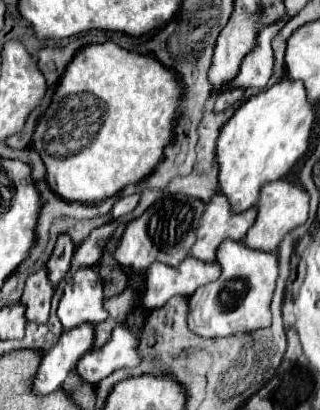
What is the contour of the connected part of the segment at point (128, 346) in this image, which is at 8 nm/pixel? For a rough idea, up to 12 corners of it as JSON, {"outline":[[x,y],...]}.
{"outline":[[117,325],[111,339],[77,363],[83,381],[97,385],[141,363],[139,337]]}

